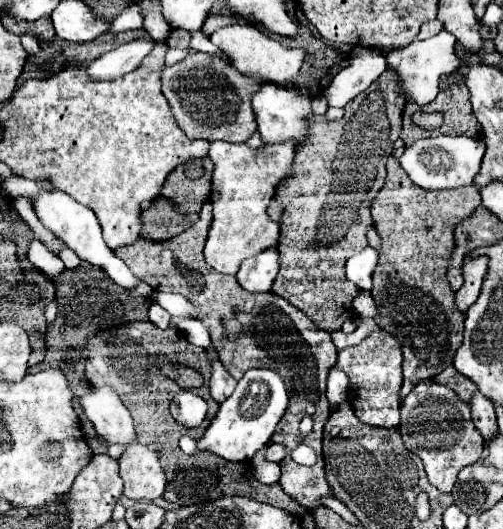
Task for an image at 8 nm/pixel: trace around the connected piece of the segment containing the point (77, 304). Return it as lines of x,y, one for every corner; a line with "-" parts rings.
83,261
75,269
65,269
59,277
53,277
55,293
57,293
57,317
47,325
45,331
45,361
41,369
57,367
71,381
85,381
83,375
83,357
75,355
75,349
83,349
89,335
105,329
109,323
127,323
127,321
147,321
147,311
151,307
151,297
133,297
127,289
115,285
101,269

